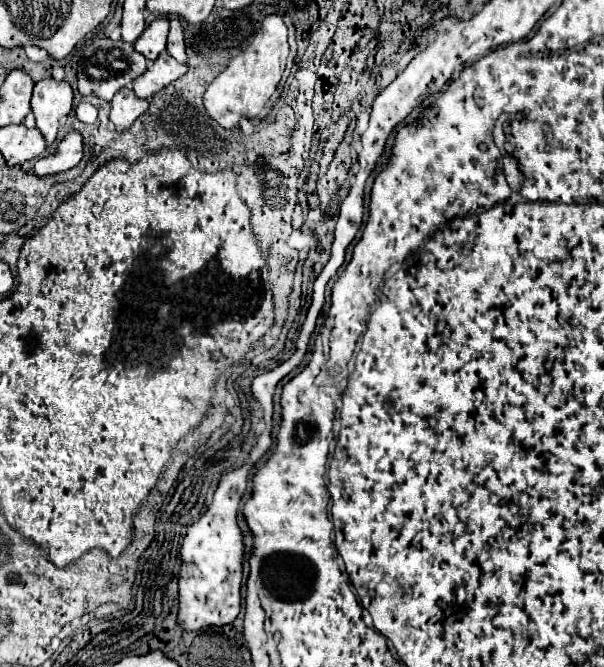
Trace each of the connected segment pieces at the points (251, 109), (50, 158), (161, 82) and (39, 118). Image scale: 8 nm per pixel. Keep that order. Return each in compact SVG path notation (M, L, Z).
M267 15L261 23L261 29L253 37L253 43L241 51L241 55L233 57L223 73L215 77L215 81L207 87L203 95L203 105L211 119L215 119L221 127L231 129L237 127L243 117L253 119L261 113L273 91L277 89L277 83L285 71L289 55L287 45L287 27L281 19L281 15Z
M71 131L65 135L65 139L57 145L57 151L51 153L51 155L45 155L41 157L33 171L35 175L39 177L45 177L45 175L55 175L55 173L61 173L61 171L67 171L67 169L73 169L83 157L83 137L81 133L77 131Z
M163 51L153 63L149 63L147 71L133 81L135 95L141 99L151 99L157 91L161 91L163 87L167 87L185 73L187 65L177 63L167 51Z
M41 79L35 83L31 109L35 113L37 129L47 139L47 145L51 145L57 137L59 121L61 117L69 115L73 103L73 89L65 81L55 79Z

